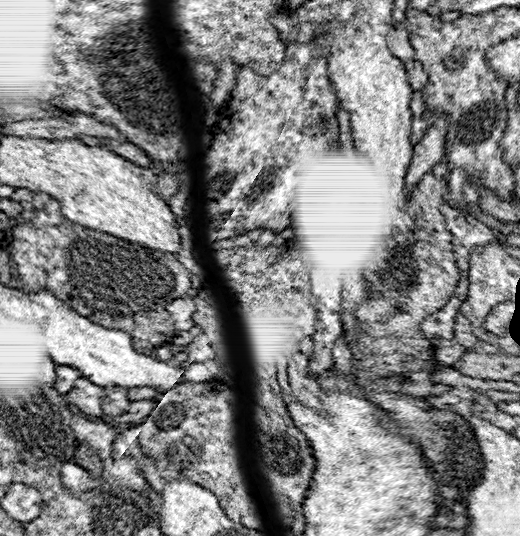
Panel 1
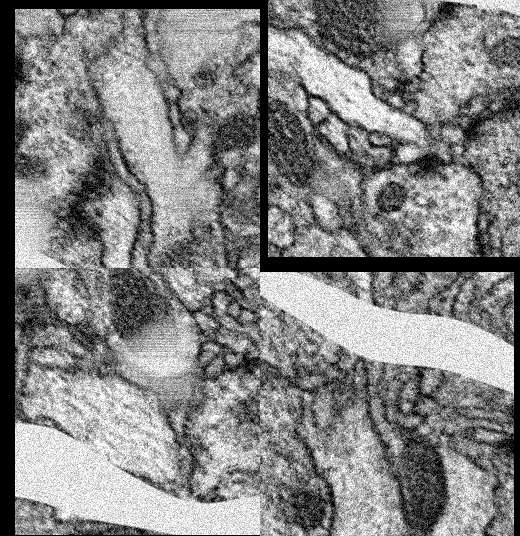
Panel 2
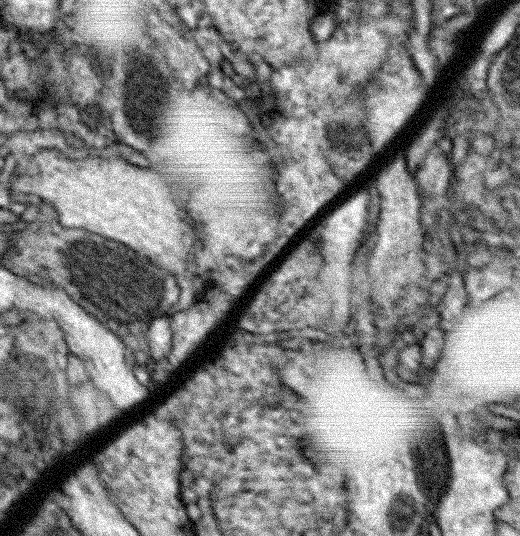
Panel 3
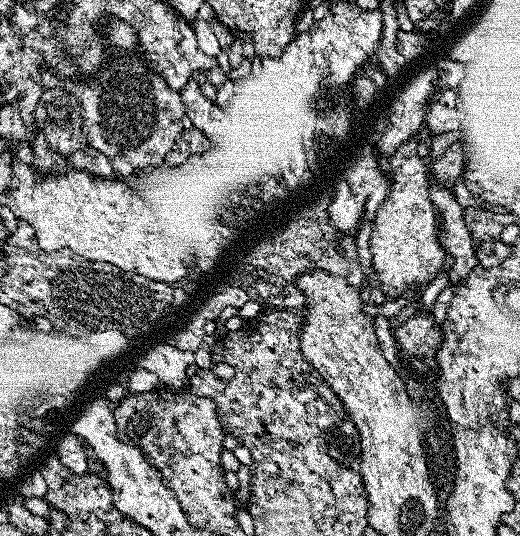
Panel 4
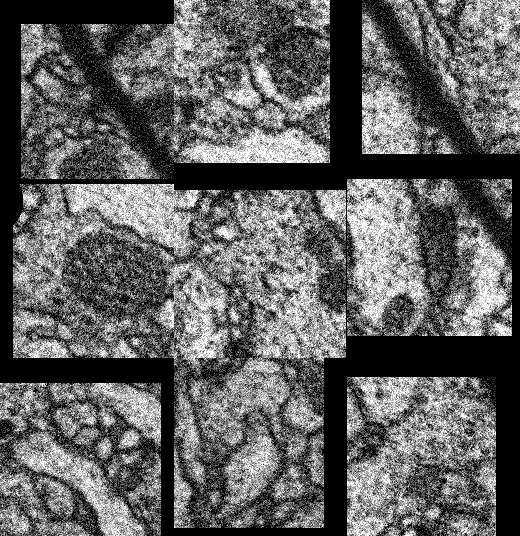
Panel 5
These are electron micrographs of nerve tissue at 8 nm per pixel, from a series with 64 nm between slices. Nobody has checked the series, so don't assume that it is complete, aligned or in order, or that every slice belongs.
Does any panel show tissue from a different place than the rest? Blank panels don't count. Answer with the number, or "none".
none

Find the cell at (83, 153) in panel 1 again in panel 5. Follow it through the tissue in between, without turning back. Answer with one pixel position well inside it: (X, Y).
(143, 190)

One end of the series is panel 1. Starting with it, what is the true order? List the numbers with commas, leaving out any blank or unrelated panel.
1, 2, 3, 4, 5

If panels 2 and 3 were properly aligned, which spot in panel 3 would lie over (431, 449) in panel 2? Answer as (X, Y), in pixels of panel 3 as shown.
(437, 426)

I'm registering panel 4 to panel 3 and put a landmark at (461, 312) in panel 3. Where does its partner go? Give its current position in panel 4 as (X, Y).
(469, 278)

